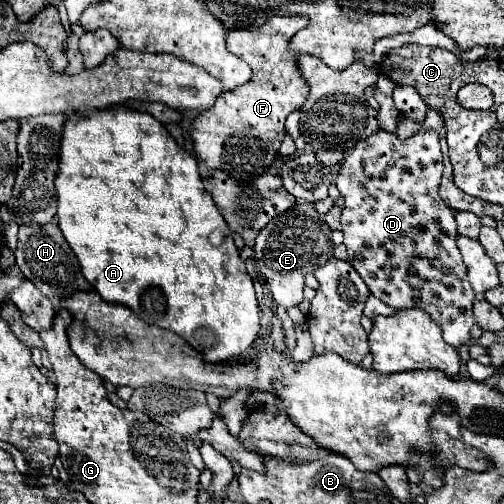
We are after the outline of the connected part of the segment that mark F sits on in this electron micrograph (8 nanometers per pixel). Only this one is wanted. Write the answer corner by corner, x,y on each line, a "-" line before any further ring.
273,16
259,28
247,28
247,30
229,30
227,32
227,50
239,58
243,58
251,66
251,80
243,86
239,86
233,92
221,94
207,112
201,112
191,126
191,140
195,148
197,160
201,160
201,166
205,172
209,170
223,170
237,182
249,184
259,174
265,174
265,170
271,166
271,162
277,156
277,150
285,138
285,118
303,106
307,100
309,88
305,80
299,74
297,68
297,56
289,50
289,40
295,34
295,30
307,26
307,18
303,16

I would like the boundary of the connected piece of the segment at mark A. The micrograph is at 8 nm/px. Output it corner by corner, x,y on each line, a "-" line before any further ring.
83,108
77,114
69,114
67,124
63,128
63,140
61,140
61,158
59,158
59,174
55,178
57,198
59,198
59,228
75,252
81,272
87,278
87,282
103,296
107,302
117,302
129,306
143,322
155,324
159,328
169,328
175,334
183,336
197,352
203,354
207,362
225,362
233,356
243,354
253,340
257,338
260,330
261,311
257,306
253,280
245,270
245,262
239,256
239,250
233,244
231,230
223,216
219,214
217,206
211,200
211,194
203,188
201,174
197,168
197,160
175,144
175,140
169,136
169,132
163,128
161,122
157,122
153,116
145,112
135,112
129,108
113,108
113,110
93,110

